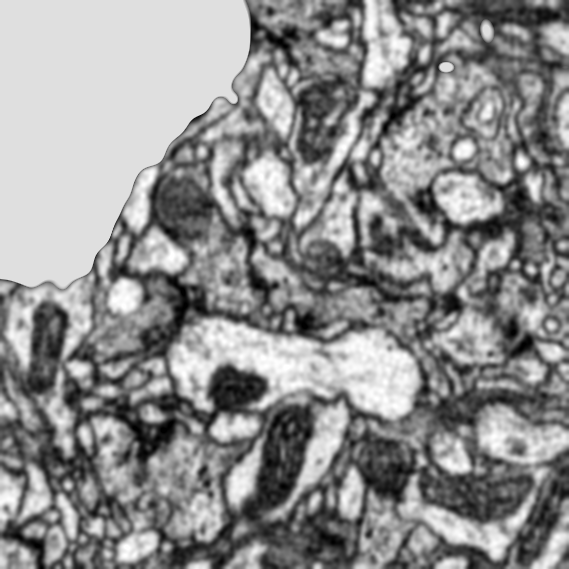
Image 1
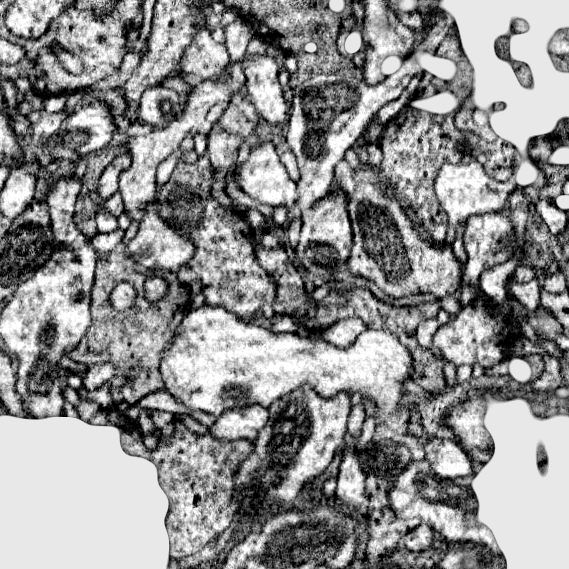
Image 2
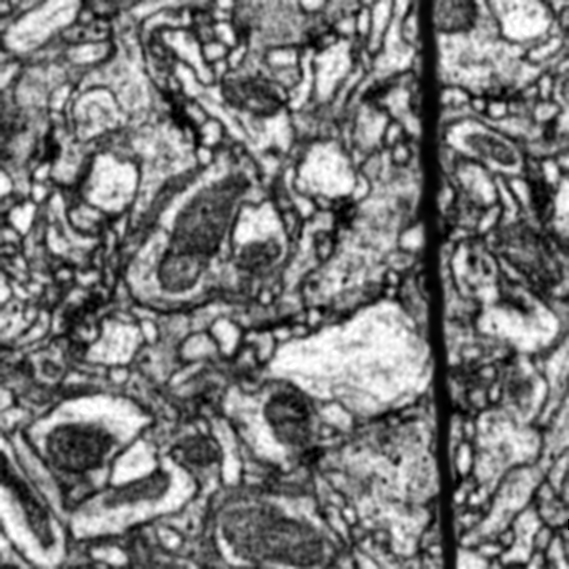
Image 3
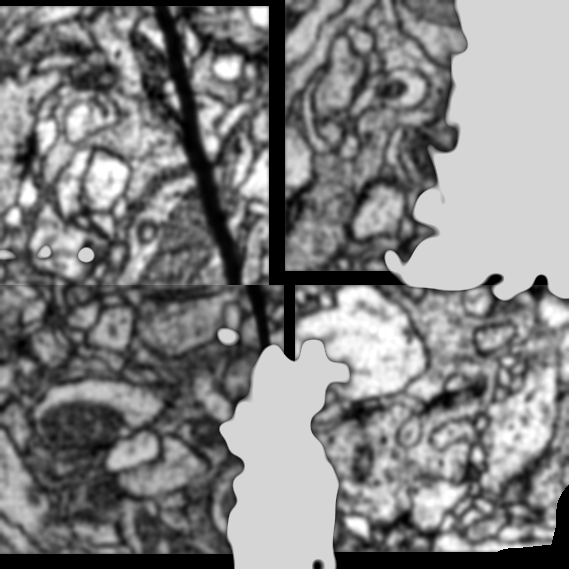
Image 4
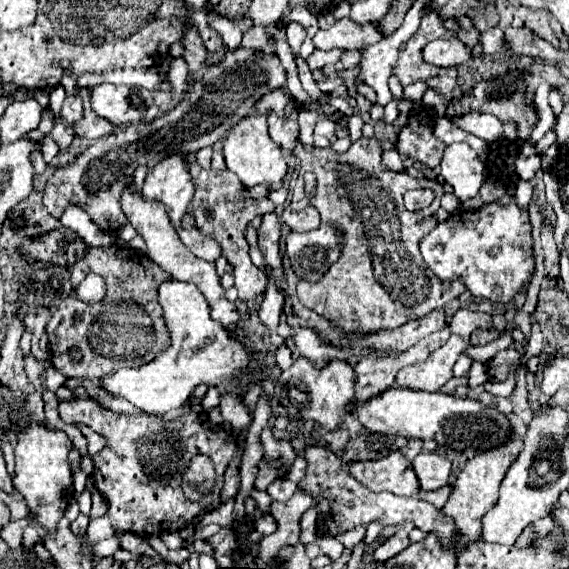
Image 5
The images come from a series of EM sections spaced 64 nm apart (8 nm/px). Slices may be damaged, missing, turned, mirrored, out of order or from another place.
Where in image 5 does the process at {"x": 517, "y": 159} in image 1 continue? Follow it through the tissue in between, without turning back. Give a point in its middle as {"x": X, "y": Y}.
{"x": 461, "y": 168}

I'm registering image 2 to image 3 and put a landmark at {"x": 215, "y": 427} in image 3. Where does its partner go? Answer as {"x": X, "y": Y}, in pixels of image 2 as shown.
{"x": 362, "y": 428}

